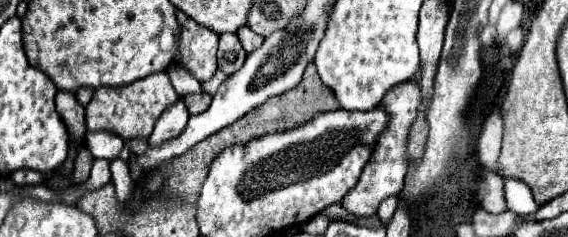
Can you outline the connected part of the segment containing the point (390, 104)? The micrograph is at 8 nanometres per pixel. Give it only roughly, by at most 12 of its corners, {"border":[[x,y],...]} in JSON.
{"border":[[394,86],[382,100],[390,122],[358,186],[342,198],[374,216],[404,186],[406,138],[422,92]]}

